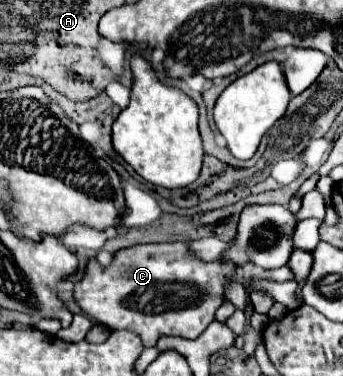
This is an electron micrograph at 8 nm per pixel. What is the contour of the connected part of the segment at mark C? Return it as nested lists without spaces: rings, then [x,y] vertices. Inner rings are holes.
[[[173,241],[173,243],[157,243],[157,245],[135,245],[131,249],[119,251],[109,267],[101,267],[97,259],[89,261],[85,277],[75,283],[75,299],[79,307],[93,319],[101,321],[109,329],[127,329],[137,333],[143,339],[145,347],[155,347],[159,337],[183,337],[197,339],[207,325],[213,321],[215,311],[227,301],[225,285],[235,279],[233,261],[215,259],[203,261],[195,257],[189,249],[189,241]]]

